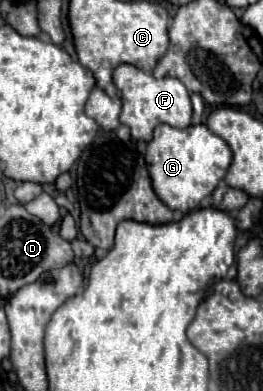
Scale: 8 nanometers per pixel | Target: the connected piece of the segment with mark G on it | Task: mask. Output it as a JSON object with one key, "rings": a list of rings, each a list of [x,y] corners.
{"rings":[[[159,124],[155,128],[153,140],[147,146],[145,162],[151,176],[155,194],[171,210],[181,210],[185,214],[197,210],[201,202],[215,190],[219,180],[227,174],[231,164],[231,150],[223,138],[213,134],[205,124],[173,128]]]}

